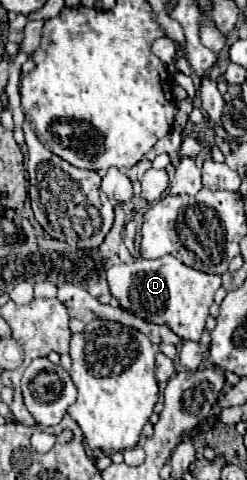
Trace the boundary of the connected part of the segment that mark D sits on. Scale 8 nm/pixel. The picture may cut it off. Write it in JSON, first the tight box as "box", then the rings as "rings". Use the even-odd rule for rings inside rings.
{"box":[107,255,221,341],"rings":[[[165,255],[151,261],[139,257],[133,263],[115,265],[107,271],[107,281],[111,295],[119,299],[119,305],[123,309],[137,313],[137,317],[145,321],[167,325],[185,341],[201,339],[205,319],[209,317],[209,307],[213,303],[213,295],[221,287],[219,275],[209,275],[193,267],[187,267],[173,255]]]}

